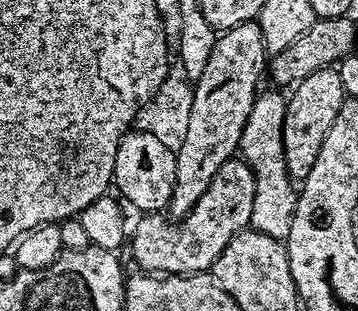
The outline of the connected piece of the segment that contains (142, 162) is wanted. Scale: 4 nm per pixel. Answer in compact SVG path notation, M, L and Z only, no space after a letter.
M131 128L122 135L120 144L116 148L116 164L114 165L113 185L135 206L138 212L162 212L169 207L170 198L174 195L176 184L175 151L170 150L163 141L158 140L152 133Z

